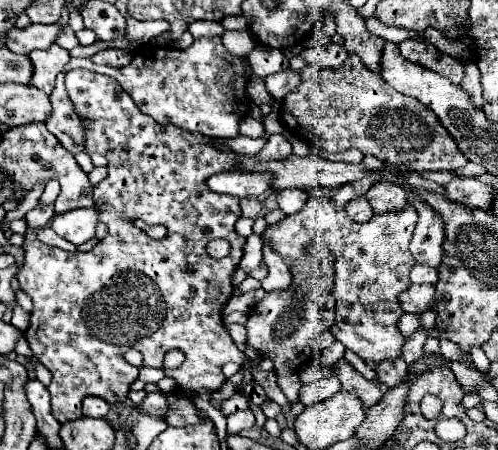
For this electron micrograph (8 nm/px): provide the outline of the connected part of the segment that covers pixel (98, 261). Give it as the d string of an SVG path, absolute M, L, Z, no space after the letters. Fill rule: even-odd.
M73 69L65 75L65 87L79 117L87 119L85 153L101 153L109 161L109 175L95 185L93 191L99 221L107 225L109 233L87 253L69 253L41 241L23 243L25 265L17 279L35 307L25 339L29 341L33 355L51 371L51 385L47 387L51 393L51 413L59 423L79 419L81 401L89 395L101 397L107 403L123 403L131 383L139 377L139 367L125 361L125 353L131 347L143 353L143 367L162 369L165 376L173 377L178 389L181 385L187 391L199 387L217 391L225 381L221 371L223 365L229 361L243 365L247 361L247 355L235 347L221 319L223 305L231 299L233 291L231 275L243 257L245 237L237 235L233 229L241 215L241 199L219 195L207 187L211 175L231 171L235 153L223 155L223 151L215 151L211 139L205 135L191 135L181 127L155 123L137 109L133 99L111 77L87 69ZM135 219L141 219L147 225L163 223L169 229L167 239L153 241L143 229L133 225ZM211 239L227 239L231 253L219 261L211 259L205 251ZM171 349L181 349L185 361L177 369L164 369L163 357Z

